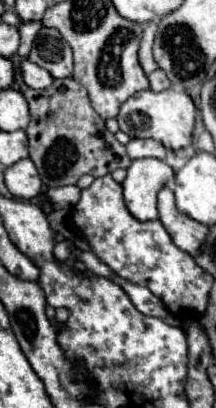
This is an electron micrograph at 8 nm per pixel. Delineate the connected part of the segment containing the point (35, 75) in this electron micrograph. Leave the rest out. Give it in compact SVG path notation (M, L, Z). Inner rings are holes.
M22 61L18 69L20 69L20 75L22 75L24 83L32 89L46 89L54 83L54 77L46 69L42 69L42 67L38 67L30 61Z

